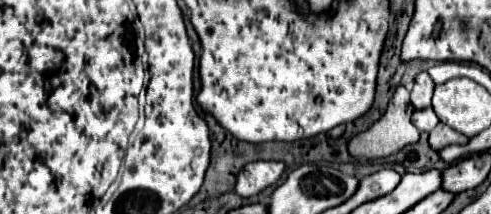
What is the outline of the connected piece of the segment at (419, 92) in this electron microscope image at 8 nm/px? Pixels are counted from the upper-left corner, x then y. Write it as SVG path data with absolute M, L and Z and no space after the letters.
M421 72L417 78L415 78L415 86L411 90L411 104L419 110L419 108L427 108L431 106L431 96L433 96L433 80L427 72Z

